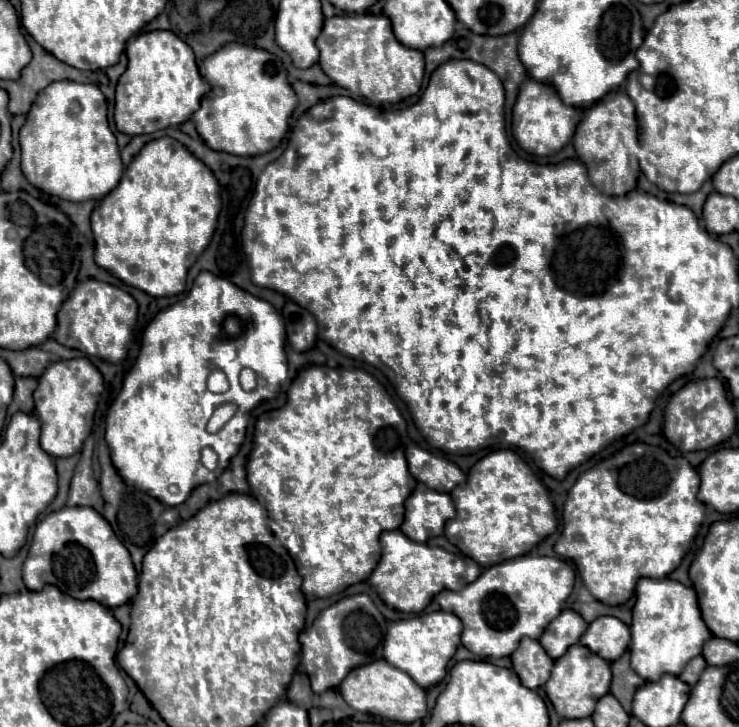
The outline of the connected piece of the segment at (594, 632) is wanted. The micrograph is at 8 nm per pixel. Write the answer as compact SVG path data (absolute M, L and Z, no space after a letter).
M611 615L597 617L589 623L585 635L581 637L581 645L589 647L599 657L605 657L605 661L615 661L629 645L629 627Z

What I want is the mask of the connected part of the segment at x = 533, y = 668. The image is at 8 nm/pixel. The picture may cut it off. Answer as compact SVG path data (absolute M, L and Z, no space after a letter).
M529 637L521 639L519 647L511 655L511 661L513 661L513 671L519 675L521 683L529 689L545 685L553 667L553 659L547 655L541 643Z

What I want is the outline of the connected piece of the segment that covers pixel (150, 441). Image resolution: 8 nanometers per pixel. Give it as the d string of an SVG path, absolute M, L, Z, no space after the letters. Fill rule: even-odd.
M201 271L193 281L191 291L181 301L159 311L155 319L147 325L139 357L133 369L127 373L121 393L109 407L105 439L111 449L113 465L121 469L121 477L125 477L125 481L133 481L133 485L137 485L139 489L153 493L153 497L157 497L161 503L179 505L197 485L209 483L221 475L229 459L239 451L239 445L243 443L249 411L263 399L275 399L285 383L287 357L283 317L269 301L253 297L251 293L239 289L235 283L223 277ZM209 365L217 365L227 375L227 393L211 393L207 389L205 381L209 375ZM243 367L249 367L257 373L257 387L253 391L243 391L239 385L239 371ZM225 401L235 403L239 409L231 417L231 421L227 421L217 433L209 433L207 421L211 419L213 409L217 409ZM205 447L211 447L219 457L219 465L215 471L209 471L201 463L201 449Z

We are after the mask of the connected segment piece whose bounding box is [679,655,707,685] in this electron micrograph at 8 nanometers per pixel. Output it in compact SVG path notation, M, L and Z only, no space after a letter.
M697 655L697 657L693 657L693 661L689 661L689 665L683 669L683 673L679 675L681 677L681 681L685 681L687 685L695 685L697 683L697 677L701 675L701 671L707 667L707 663L705 663L705 659L701 657L701 655Z

